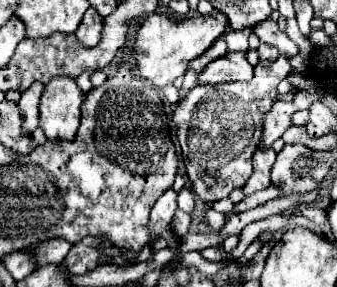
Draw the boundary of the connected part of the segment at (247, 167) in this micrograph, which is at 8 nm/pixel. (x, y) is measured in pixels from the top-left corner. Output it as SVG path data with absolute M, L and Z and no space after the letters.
M278 57L276 61L259 61L254 68L254 76L246 83L224 83L224 85L196 85L176 107L174 123L178 127L178 143L182 147L184 165L192 191L204 201L214 203L228 197L234 189L242 189L252 175L252 153L258 149L262 137L262 119L276 101L276 85L292 71L288 57Z

